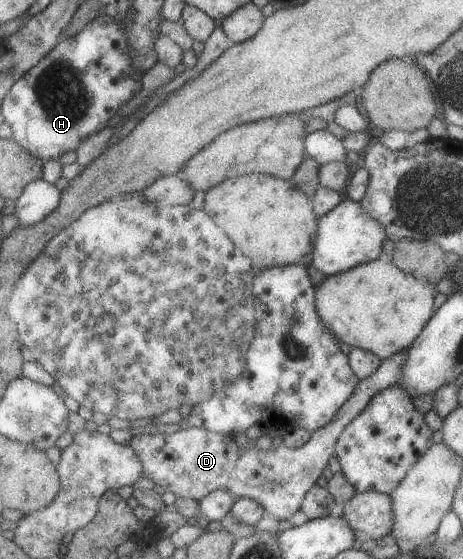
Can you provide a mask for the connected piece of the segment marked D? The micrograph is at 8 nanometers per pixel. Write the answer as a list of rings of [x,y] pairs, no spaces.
[[[409,346],[403,349],[401,353],[395,353],[393,357],[387,357],[385,361],[380,361],[379,367],[369,377],[359,380],[354,394],[339,407],[338,413],[326,426],[312,433],[311,440],[304,447],[296,449],[286,446],[271,447],[271,449],[261,451],[257,445],[254,445],[255,447],[251,449],[249,445],[253,445],[254,442],[249,442],[248,445],[241,447],[239,450],[235,437],[231,437],[227,433],[218,433],[199,427],[180,428],[179,431],[170,435],[154,433],[152,429],[137,431],[130,445],[141,459],[143,467],[145,467],[144,477],[148,477],[155,484],[160,485],[165,492],[169,491],[177,497],[190,498],[199,502],[213,491],[227,489],[237,499],[253,499],[255,503],[261,503],[269,517],[287,523],[295,512],[301,510],[307,493],[316,485],[323,467],[329,461],[329,457],[333,457],[333,445],[339,439],[339,435],[342,435],[343,427],[347,427],[365,409],[375,393],[399,383],[399,379],[403,375],[403,363],[405,363],[405,357],[407,357],[407,349],[409,349]]]

